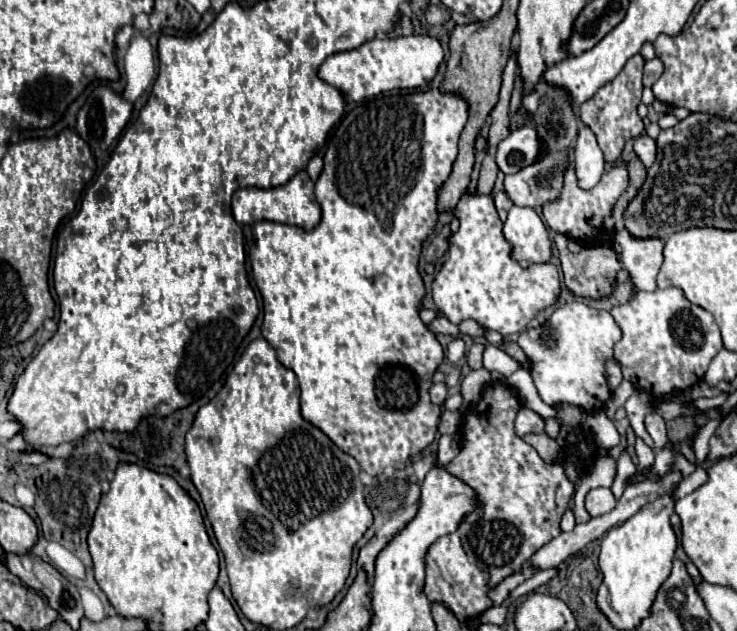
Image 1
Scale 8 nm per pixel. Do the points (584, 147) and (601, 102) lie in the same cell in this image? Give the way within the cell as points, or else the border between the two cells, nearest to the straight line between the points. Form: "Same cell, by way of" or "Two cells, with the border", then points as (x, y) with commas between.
Two cells, with the border (581, 124), (587, 125), (594, 132), (598, 145), (600, 146), (602, 153), (604, 154), (604, 159), (607, 165)

